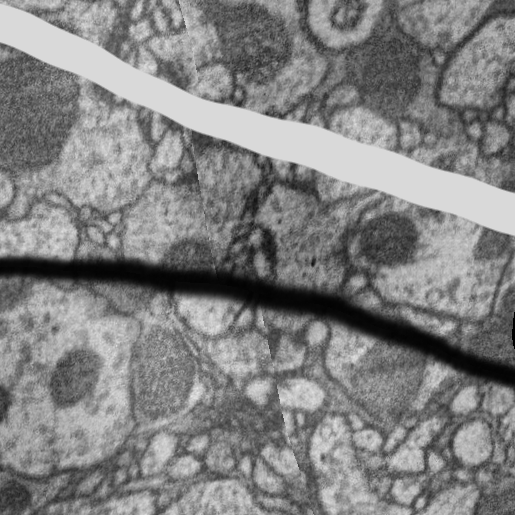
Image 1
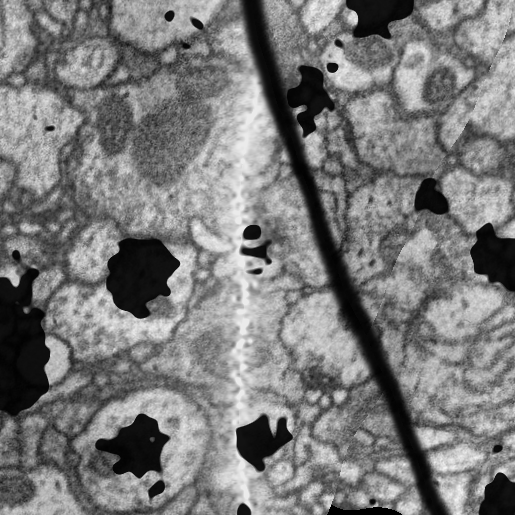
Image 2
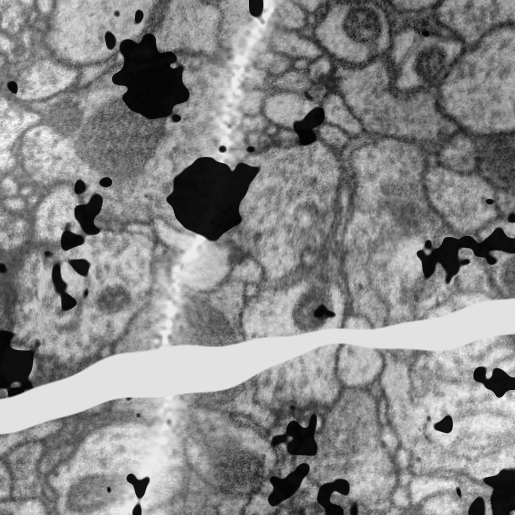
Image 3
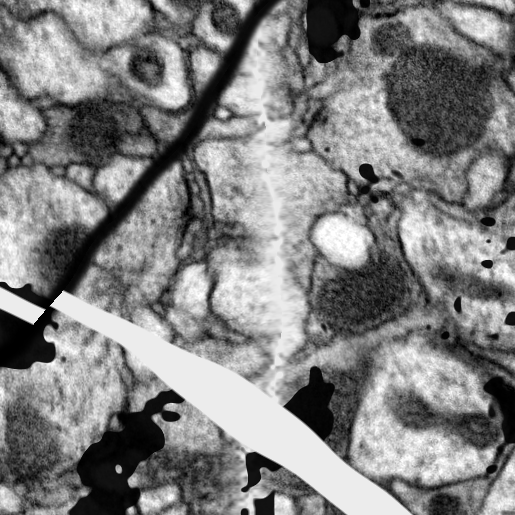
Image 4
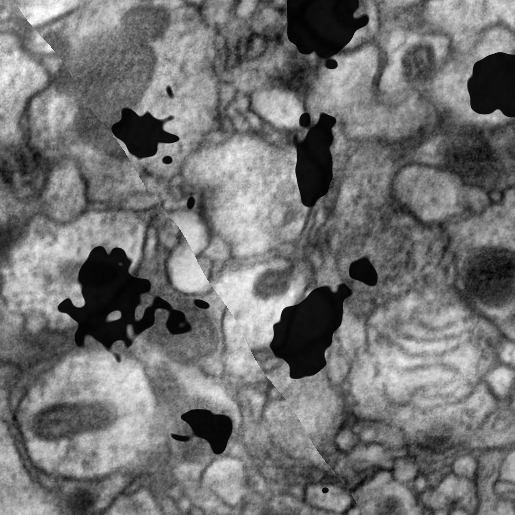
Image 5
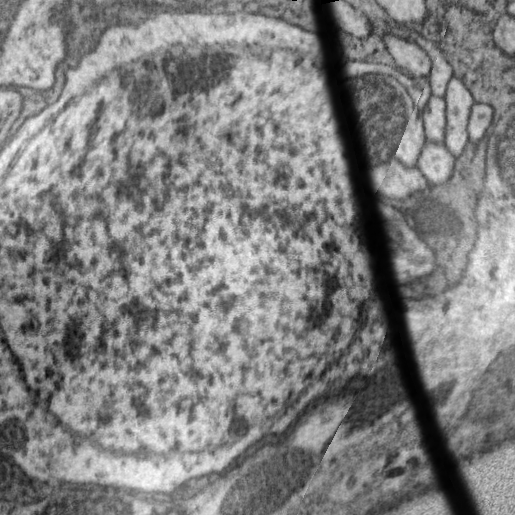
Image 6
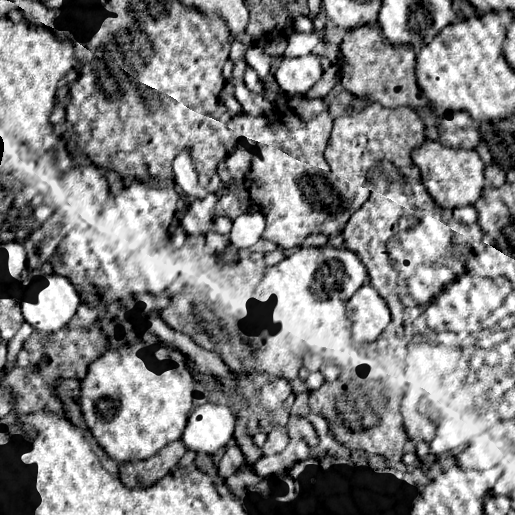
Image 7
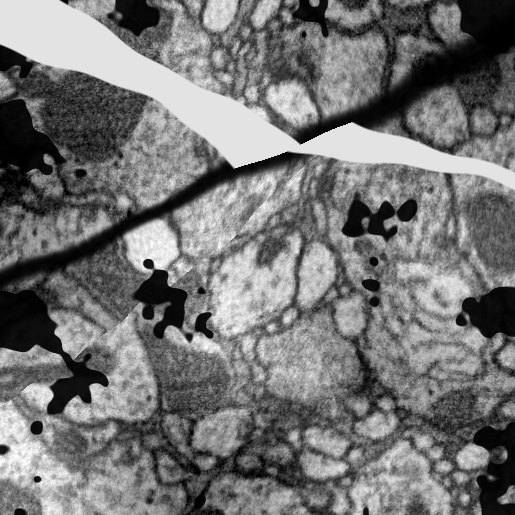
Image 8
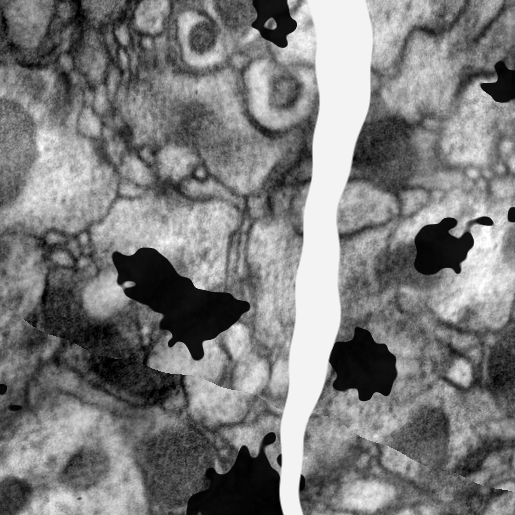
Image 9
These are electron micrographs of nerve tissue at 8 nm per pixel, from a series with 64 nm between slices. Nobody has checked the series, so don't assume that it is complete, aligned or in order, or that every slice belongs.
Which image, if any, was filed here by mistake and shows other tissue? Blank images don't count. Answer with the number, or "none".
6

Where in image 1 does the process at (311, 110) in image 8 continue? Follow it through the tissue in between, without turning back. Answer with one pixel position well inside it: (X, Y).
(213, 82)

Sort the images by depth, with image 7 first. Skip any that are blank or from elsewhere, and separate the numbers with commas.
7, 2, 3, 5, 8, 4, 9, 1

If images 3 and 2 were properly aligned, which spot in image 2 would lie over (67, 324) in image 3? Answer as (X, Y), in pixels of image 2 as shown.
(100, 325)

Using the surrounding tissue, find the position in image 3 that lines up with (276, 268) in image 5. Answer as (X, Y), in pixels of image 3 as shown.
(311, 291)

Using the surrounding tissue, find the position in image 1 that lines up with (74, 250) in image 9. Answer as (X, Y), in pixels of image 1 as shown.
(105, 227)

